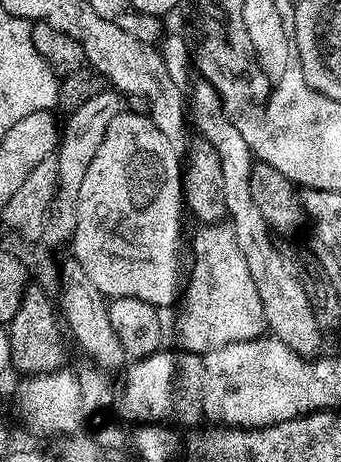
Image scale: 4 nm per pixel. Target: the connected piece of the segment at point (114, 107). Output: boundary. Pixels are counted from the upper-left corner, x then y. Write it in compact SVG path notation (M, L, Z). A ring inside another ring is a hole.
M107 86L102 92L95 94L95 98L83 102L79 110L70 112L64 117L55 153L57 190L43 224L43 237L45 236L47 247L57 248L60 244L68 245L72 241L77 221L77 195L79 186L83 184L83 174L87 174L87 166L91 158L95 158L95 150L99 150L99 142L103 142L103 134L107 134L107 126L111 126L111 118L118 116L121 111L123 111L122 93Z

